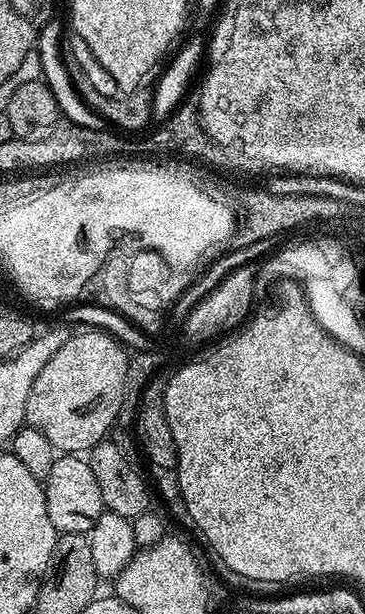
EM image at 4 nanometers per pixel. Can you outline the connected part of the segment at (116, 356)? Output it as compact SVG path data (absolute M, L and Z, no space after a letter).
M96 328L74 332L67 343L63 343L63 347L59 347L59 351L47 359L47 367L39 371L39 379L35 379L31 395L27 395L26 422L34 429L41 429L54 450L65 455L84 454L100 441L106 440L110 436L110 429L118 424L129 359L126 347L109 333Z

